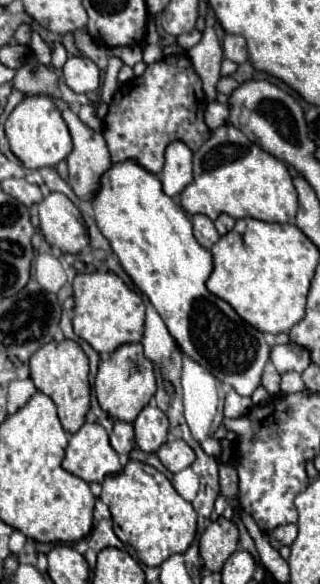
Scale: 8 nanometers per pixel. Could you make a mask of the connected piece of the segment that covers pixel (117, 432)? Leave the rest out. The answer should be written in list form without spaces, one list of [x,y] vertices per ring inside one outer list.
[[[115,422],[111,432],[111,446],[117,454],[129,454],[135,448],[135,434],[133,424],[129,422]]]

